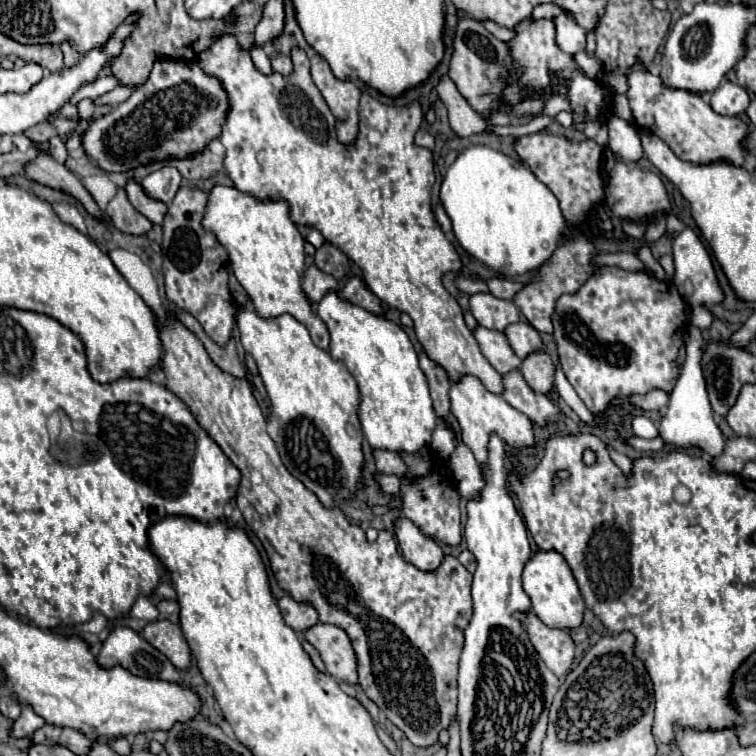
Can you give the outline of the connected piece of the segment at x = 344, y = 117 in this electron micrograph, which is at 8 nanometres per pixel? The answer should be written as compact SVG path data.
M326 60L312 62L312 80L324 96L330 112L336 118L338 142L352 146L358 136L358 100L360 90L354 82L342 82L334 78Z

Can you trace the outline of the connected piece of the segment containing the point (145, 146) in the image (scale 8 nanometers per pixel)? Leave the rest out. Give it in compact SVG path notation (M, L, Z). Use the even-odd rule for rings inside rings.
M160 58L150 78L112 112L90 120L82 132L82 148L106 172L130 172L168 158L194 158L222 134L230 100L222 82L202 72L196 62Z

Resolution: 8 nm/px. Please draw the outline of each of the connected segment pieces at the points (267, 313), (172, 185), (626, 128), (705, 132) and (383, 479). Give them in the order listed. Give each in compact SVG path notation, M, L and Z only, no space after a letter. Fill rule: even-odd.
M216 186L210 192L210 200L208 200L206 216L204 216L204 228L210 230L212 234L216 234L218 242L228 250L234 276L238 278L238 282L242 284L246 294L252 298L254 310L262 318L274 318L274 316L282 316L282 314L294 316L298 322L302 322L308 328L308 332L312 336L312 342L318 348L328 352L330 334L326 332L326 324L322 324L322 320L318 320L318 316L312 312L310 300L308 300L306 292L302 290L302 272L304 272L304 258L306 258L304 256L304 238L300 236L294 222L288 218L286 202L282 202L282 200L278 200L278 202L260 202L260 200L256 200L256 198L236 190L236 188Z
M166 166L166 168L160 168L158 172L142 178L140 184L150 198L162 200L164 204L168 204L176 196L176 192L180 188L180 180L182 180L180 172L172 166Z
M612 116L608 120L608 128L610 128L608 144L614 158L624 162L638 162L642 158L642 146L636 130L628 122L620 120L618 116Z
M634 66L628 74L630 90L626 92L632 108L632 118L638 128L660 136L680 160L690 164L728 162L742 166L748 152L742 152L742 136L750 132L742 118L730 118L716 114L698 94L686 90L670 90L662 86L658 76L652 76L640 66Z
M380 474L378 476L380 484L382 484L382 490L388 492L390 496L394 496L398 490L400 490L400 480L396 476L386 476L386 474Z

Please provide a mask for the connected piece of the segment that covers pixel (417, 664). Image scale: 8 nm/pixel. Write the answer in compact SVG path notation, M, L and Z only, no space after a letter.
M180 322L162 324L160 338L164 346L162 370L168 376L168 388L188 406L198 424L242 474L236 504L246 524L250 528L254 524L254 534L270 558L270 568L280 588L294 596L294 600L314 606L320 622L334 624L348 634L358 658L360 688L366 696L412 744L420 748L434 746L440 730L448 730L450 722L456 718L456 676L464 628L472 616L472 574L454 556L446 556L436 572L420 572L404 562L396 538L388 530L382 530L374 542L368 542L364 530L348 524L340 508L324 508L320 500L286 470L274 440L266 432L266 420L246 380L216 368L202 342Z

